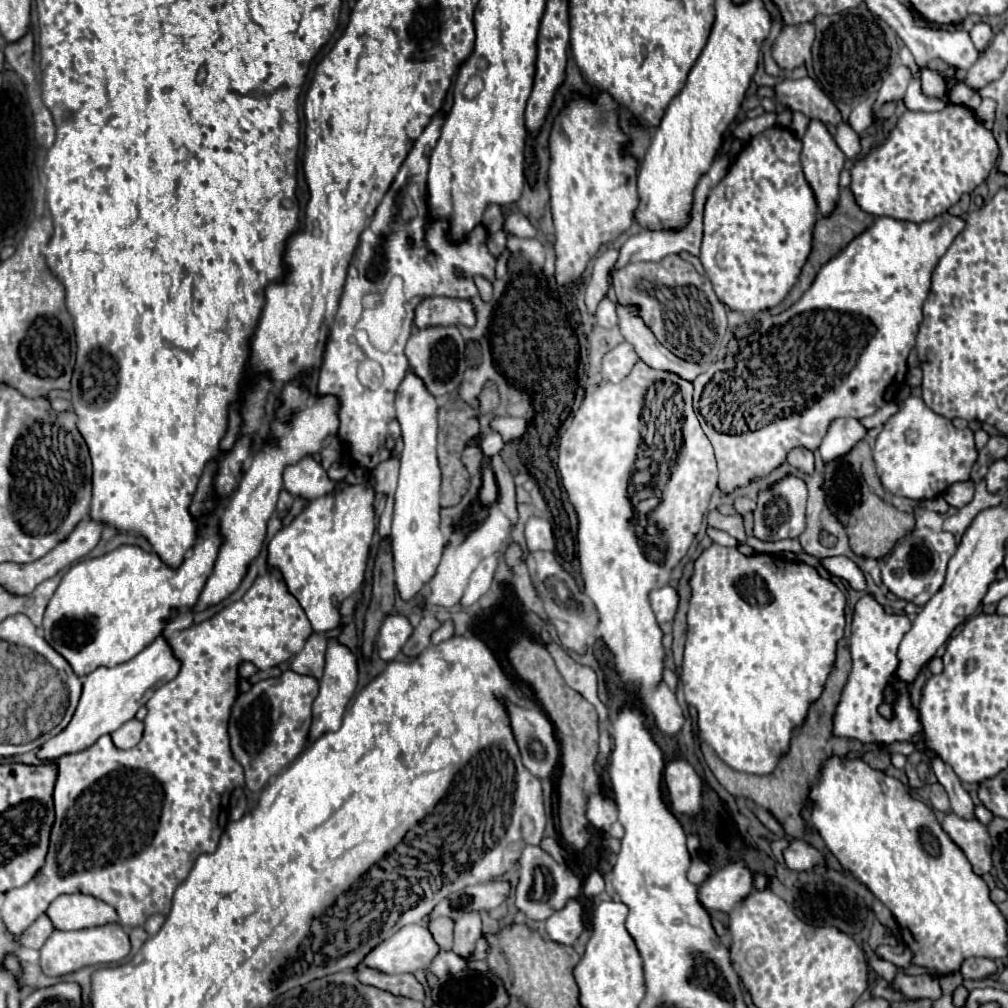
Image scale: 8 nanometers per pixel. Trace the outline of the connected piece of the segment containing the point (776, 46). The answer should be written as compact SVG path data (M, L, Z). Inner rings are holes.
M794 25L784 27L772 43L772 57L782 71L794 71L810 59L810 49L814 41L814 25Z

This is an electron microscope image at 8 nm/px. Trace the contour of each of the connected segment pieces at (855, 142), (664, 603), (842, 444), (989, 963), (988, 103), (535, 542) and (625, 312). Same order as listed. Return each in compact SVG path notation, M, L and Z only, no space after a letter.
M842 123L838 127L838 133L836 133L836 145L844 151L844 155L848 159L854 159L858 153L860 153L860 139L858 139L858 133L852 131L848 127L848 123Z
M666 585L662 589L652 591L650 593L650 605L654 609L654 615L656 615L658 623L672 621L674 613L676 613L676 607L678 607L678 593L676 593L676 589Z
M852 417L834 419L828 427L824 441L820 443L820 455L824 461L842 457L864 437L866 437L866 427L858 419Z
M968 957L962 967L962 977L964 979L982 979L986 975L994 975L996 965L992 959L986 957Z
M982 99L982 105L976 111L976 119L986 127L994 127L994 117L996 117L996 101L994 99Z
M530 517L526 523L526 547L528 551L554 551L552 527L542 517Z
M618 305L618 317L620 317L620 331L622 331L624 339L634 345L638 357L646 365L650 365L652 369L674 373L680 379L690 381L690 383L702 373L700 365L682 361L680 357L674 357L664 345L660 345L658 339L654 337L654 333L650 333L650 329L638 317L634 307Z

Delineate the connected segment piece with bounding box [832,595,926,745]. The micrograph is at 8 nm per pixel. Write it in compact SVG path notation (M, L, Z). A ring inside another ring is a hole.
M864 595L854 609L852 617L852 635L850 635L850 655L852 655L852 671L848 681L840 693L840 703L834 711L834 735L858 739L862 743L876 743L876 745L892 745L896 741L910 741L926 743L926 735L922 729L920 713L910 701L910 685L898 679L896 671L900 665L898 659L898 645L902 637L912 629L912 621L908 615L886 613L880 603L876 603L870 595ZM892 687L896 697L892 701L892 719L880 715L878 707L884 701L884 691Z

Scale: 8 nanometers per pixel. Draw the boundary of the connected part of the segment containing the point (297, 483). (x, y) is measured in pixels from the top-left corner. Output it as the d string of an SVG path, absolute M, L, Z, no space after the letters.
M310 455L296 465L284 469L284 489L294 497L304 497L308 501L318 499L334 489L334 483L328 479L326 471Z

